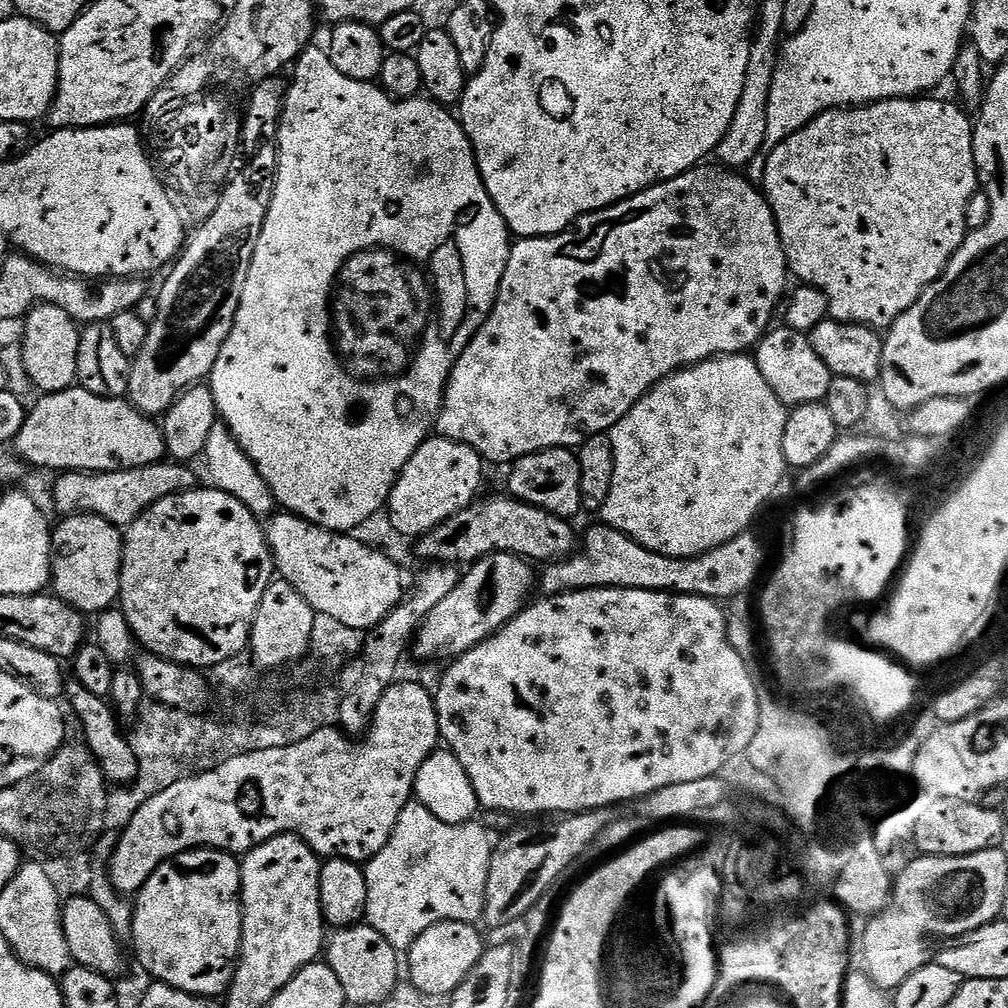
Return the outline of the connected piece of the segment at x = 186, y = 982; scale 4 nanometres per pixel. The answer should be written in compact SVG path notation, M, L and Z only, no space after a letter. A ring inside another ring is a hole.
M192 848L188 852L179 852L172 856L150 874L150 878L141 886L134 900L134 922L132 923L131 947L136 947L136 956L140 964L152 975L153 981L169 984L191 996L205 998L220 998L227 993L228 985L232 983L232 973L236 970L236 962L240 958L240 943L242 942L242 914L244 909L240 906L240 865L241 861L231 852L221 852L219 848Z

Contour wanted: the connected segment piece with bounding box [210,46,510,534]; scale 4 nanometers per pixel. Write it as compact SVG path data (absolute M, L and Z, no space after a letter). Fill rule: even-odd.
M316 47L305 48L291 69L292 84L290 80L284 93L284 109L280 115L280 129L276 143L278 146L276 192L272 195L272 205L266 214L262 234L258 234L258 246L254 246L254 258L246 274L246 286L242 286L242 302L238 306L238 314L234 318L230 338L226 338L222 346L222 354L218 354L218 362L214 362L212 367L210 387L214 394L219 419L230 430L230 434L234 434L238 446L246 450L254 466L258 466L258 474L266 478L266 486L270 486L277 505L283 511L301 516L302 519L309 520L319 528L348 534L370 514L385 510L394 482L402 474L406 462L410 462L418 446L429 439L440 409L444 406L444 391L450 374L458 358L462 358L462 350L466 350L474 334L478 334L478 330L492 313L502 282L502 274L506 270L510 233L508 224L486 190L484 179L478 170L472 143L455 111L449 110L445 105L431 98L423 98L424 100L397 98L384 91L379 83L355 80L353 76L342 74L333 66L331 55L325 49L323 52ZM364 248L387 248L398 252L413 264L423 266L431 273L430 283L433 289L444 288L444 296L438 300L434 319L425 332L422 350L418 350L418 358L414 358L414 366L405 372L393 374L390 382L380 380L377 384L364 384L359 376L352 375L343 359L339 360L336 357L337 345L334 343L334 333L328 324L328 312L324 312L324 300L329 300L337 287L342 266L351 256L358 254Z

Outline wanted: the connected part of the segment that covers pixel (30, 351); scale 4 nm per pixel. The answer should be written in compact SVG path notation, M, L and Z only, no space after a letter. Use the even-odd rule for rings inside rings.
M37 304L28 313L24 324L24 361L33 385L41 393L61 392L77 383L78 346L80 345L81 329L77 321L72 319L66 310L53 304Z

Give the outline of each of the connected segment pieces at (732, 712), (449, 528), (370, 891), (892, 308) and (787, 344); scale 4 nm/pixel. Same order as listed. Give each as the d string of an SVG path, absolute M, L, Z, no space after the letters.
M587 588L581 592L564 592L561 596L540 598L537 604L529 603L504 627L497 630L493 636L487 636L478 646L474 646L468 652L461 652L455 657L456 661L444 672L440 685L434 688L436 713L438 714L438 726L440 727L440 739L446 745L448 751L453 752L462 762L462 770L470 778L474 786L476 796L481 805L486 809L493 808L496 812L540 812L536 814L571 814L573 812L594 812L597 810L611 809L611 804L620 804L623 800L630 802L646 797L651 792L660 791L662 787L672 786L676 783L697 782L698 779L715 777L722 770L722 766L731 755L738 755L747 750L751 738L759 728L759 700L757 677L748 669L748 663L730 646L728 637L728 617L725 609L717 601L708 600L705 596L684 596L681 592L655 592L654 590L642 590L641 588Z
M503 495L479 497L429 532L417 537L415 555L434 562L468 566L492 552L512 552L533 561L550 562L567 557L575 551L578 532L576 536L571 521L511 495Z
M409 802L402 810L402 814L398 814L398 826L394 826L394 834L390 834L390 842L386 842L386 846L382 846L382 850L378 850L378 854L374 854L374 858L363 865L364 877L366 878L366 910L364 911L366 922L374 930L378 930L378 934L382 934L382 938L386 938L386 942L390 942L390 946L394 946L397 953L407 953L412 943L423 932L430 930L430 926L441 924L447 920L462 922L463 924L476 924L483 917L484 903L486 902L486 878L490 870L494 840L488 837L488 832L482 825L476 823L447 824L434 818L434 814L430 814L430 810L426 810L424 804Z
M901 98L898 100L878 100L874 104L866 104L863 106L845 106L843 108L834 108L831 112L824 112L821 116L811 120L809 124L802 130L798 130L790 138L786 138L775 148L774 151L767 153L768 165L764 168L764 184L762 183L762 191L768 198L768 203L772 206L772 213L776 215L776 225L780 231L782 238L782 246L784 253L788 259L788 267L793 277L797 276L797 281L812 284L815 288L820 288L826 294L828 299L828 314L833 320L842 320L845 324L866 324L869 328L877 330L887 330L892 327L892 323L901 316L906 310L910 310L910 306L914 306L914 302L918 302L918 298L924 291L936 281L946 270L946 266L950 262L950 258L964 245L964 237L968 235L970 229L966 222L966 206L970 202L972 195L978 190L978 177L976 174L976 163L974 162L974 142L972 141L973 121L968 120L968 116L956 104L951 104L948 100L928 100L932 98Z
M787 326L779 327L773 327L756 345L754 359L757 366L762 370L766 382L770 382L774 394L778 394L786 406L821 403L827 397L830 382L834 379L832 372L805 333Z

